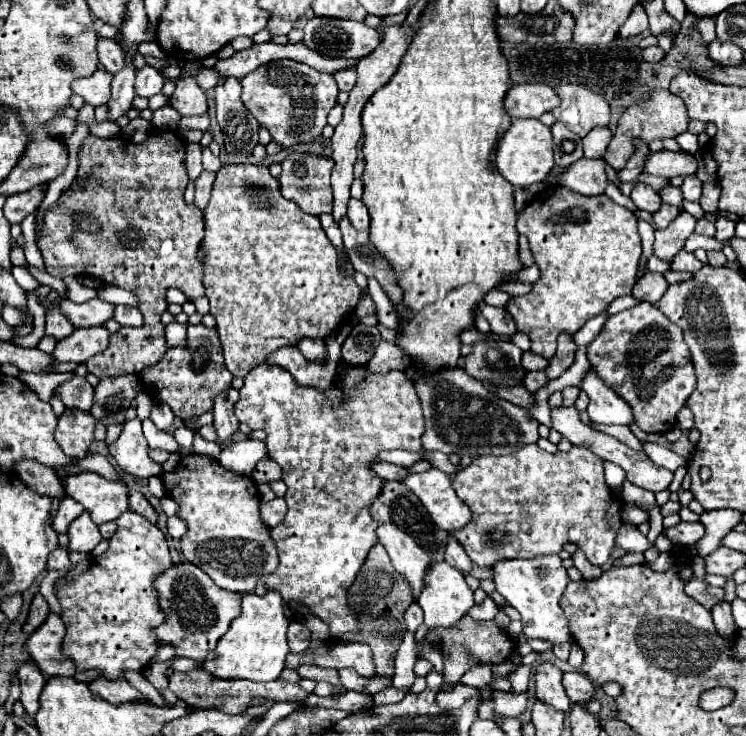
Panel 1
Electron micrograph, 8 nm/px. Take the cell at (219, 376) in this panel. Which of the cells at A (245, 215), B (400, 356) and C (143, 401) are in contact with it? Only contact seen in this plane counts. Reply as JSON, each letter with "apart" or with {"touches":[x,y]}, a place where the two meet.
{"A":{"touches":[222,353]},"B":"apart","C":{"touches":[148,393]}}

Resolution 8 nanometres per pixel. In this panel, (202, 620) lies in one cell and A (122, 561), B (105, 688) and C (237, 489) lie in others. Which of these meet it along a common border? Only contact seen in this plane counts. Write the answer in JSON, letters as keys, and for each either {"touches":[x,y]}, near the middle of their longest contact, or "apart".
{"A":{"touches":[159,604]},"B":"apart","C":{"touches":[211,578]}}

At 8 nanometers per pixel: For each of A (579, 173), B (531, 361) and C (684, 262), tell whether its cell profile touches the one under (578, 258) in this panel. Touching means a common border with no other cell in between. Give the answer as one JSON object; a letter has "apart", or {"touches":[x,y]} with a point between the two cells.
{"A":{"touches":[574,190]},"B":{"touches":[539,355]},"C":"apart"}

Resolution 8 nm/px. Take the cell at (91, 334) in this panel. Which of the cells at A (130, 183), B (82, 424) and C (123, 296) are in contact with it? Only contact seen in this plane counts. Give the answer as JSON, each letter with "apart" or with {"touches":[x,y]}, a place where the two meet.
{"A":{"touches":[100,351]},"B":"apart","C":"apart"}

